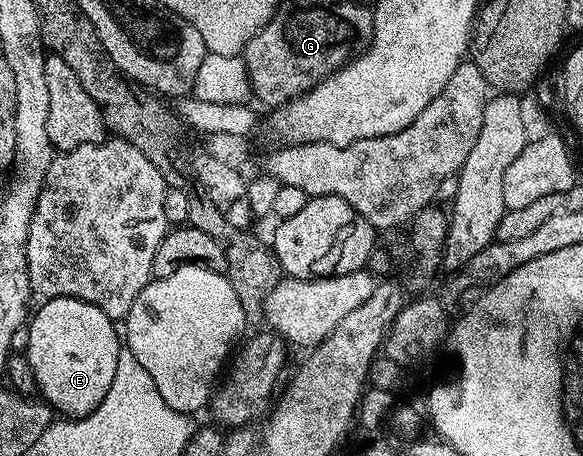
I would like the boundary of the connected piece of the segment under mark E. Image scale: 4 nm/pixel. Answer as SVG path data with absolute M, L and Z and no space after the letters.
M60 297L48 299L41 304L43 307L33 312L28 326L28 345L25 356L32 365L32 373L36 373L38 391L41 398L54 408L55 412L66 417L81 417L91 415L98 408L100 401L112 389L112 377L116 377L116 361L120 357L120 349L124 346L120 331L116 328L115 320L108 316L96 305L79 299Z

